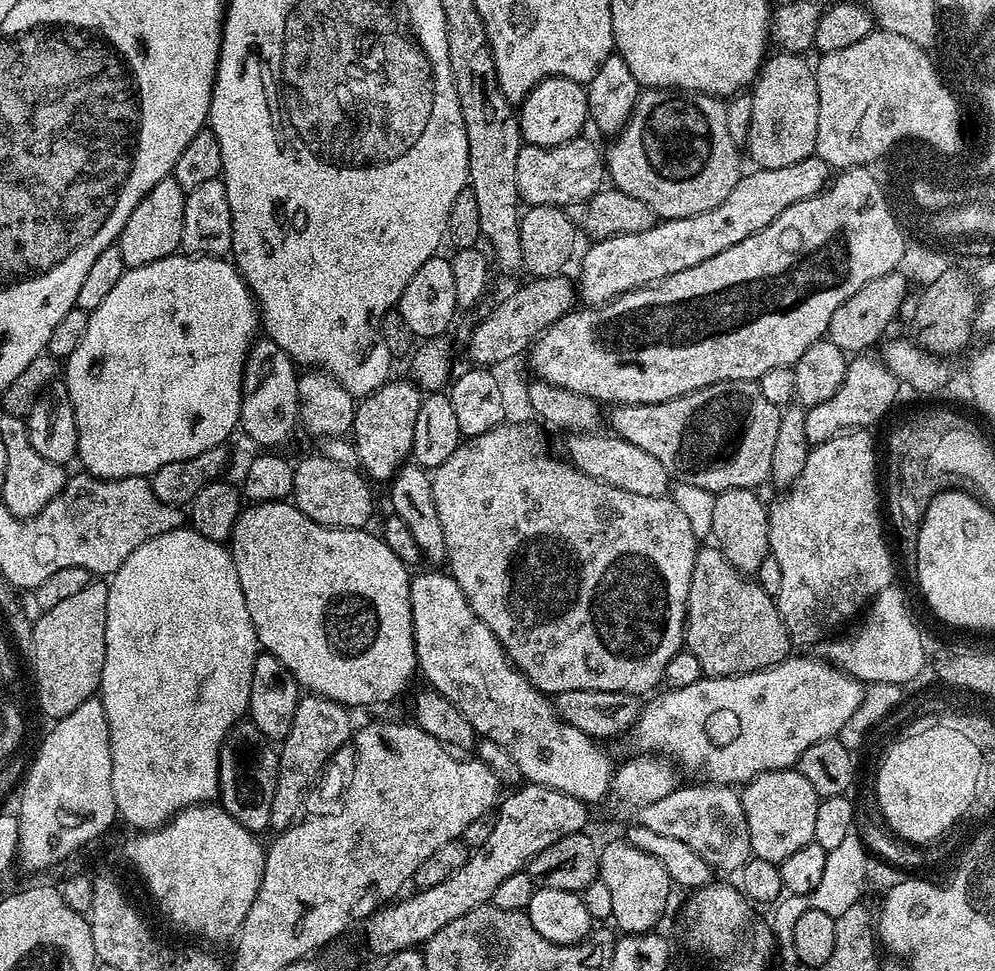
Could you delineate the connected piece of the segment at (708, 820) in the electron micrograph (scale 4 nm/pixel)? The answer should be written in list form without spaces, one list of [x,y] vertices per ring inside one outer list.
[[[688,782],[685,786],[677,786],[666,798],[659,802],[650,802],[650,806],[635,809],[635,823],[647,826],[658,834],[666,834],[666,838],[678,838],[678,842],[686,842],[690,850],[694,850],[714,870],[720,868],[724,872],[739,873],[742,865],[751,860],[752,847],[750,846],[750,830],[746,830],[746,816],[740,802],[740,792],[735,787],[726,784],[709,784],[707,782]]]

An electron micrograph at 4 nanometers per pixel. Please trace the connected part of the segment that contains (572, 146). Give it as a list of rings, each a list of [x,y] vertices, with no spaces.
[[[577,138],[570,142],[562,142],[558,146],[543,148],[533,144],[524,144],[518,154],[518,190],[521,201],[525,205],[554,204],[567,206],[586,202],[595,192],[600,191],[606,184],[606,156],[603,151],[596,149],[592,140]]]

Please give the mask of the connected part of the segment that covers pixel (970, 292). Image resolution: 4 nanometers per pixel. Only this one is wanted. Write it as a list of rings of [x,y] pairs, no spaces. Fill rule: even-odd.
[[[949,270],[937,281],[923,285],[924,293],[917,298],[916,309],[912,312],[910,336],[925,352],[941,358],[952,358],[952,355],[962,351],[967,346],[968,339],[974,336],[978,292],[973,281],[969,277],[968,280],[962,273]]]

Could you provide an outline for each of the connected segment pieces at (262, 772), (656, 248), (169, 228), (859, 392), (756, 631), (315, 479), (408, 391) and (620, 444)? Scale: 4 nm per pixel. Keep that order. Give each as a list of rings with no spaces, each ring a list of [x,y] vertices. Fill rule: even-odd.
[[[245,718],[235,724],[226,734],[224,745],[220,751],[220,790],[218,803],[221,808],[234,818],[234,822],[242,822],[246,830],[257,834],[269,831],[270,806],[274,802],[274,786],[278,778],[280,753],[277,745],[254,726],[251,719]]]
[[[815,154],[802,158],[802,162],[794,162],[794,166],[782,166],[781,168],[762,168],[752,170],[752,173],[741,175],[740,180],[726,194],[726,199],[714,210],[694,214],[677,220],[660,220],[650,230],[642,230],[642,234],[622,234],[614,238],[597,240],[589,243],[588,253],[580,260],[580,280],[578,279],[578,296],[585,305],[599,306],[615,296],[626,294],[630,290],[645,288],[648,284],[654,284],[657,280],[665,280],[670,274],[678,274],[678,270],[690,270],[690,266],[698,266],[698,262],[706,262],[706,258],[714,258],[722,254],[722,250],[730,250],[742,238],[750,238],[758,230],[770,226],[774,218],[782,214],[794,202],[802,202],[814,194],[818,194],[823,188],[829,187],[830,169],[826,161]]]
[[[170,175],[158,182],[154,190],[147,192],[138,206],[134,206],[130,218],[126,218],[126,226],[120,232],[118,241],[125,269],[158,262],[158,258],[171,256],[180,248],[185,195],[184,188],[178,186],[175,175]]]
[[[860,354],[848,360],[848,369],[841,386],[832,398],[827,398],[826,402],[809,407],[806,411],[806,438],[809,445],[815,446],[826,442],[830,438],[840,435],[841,432],[849,430],[868,430],[876,424],[892,408],[892,403],[896,400],[896,391],[901,391],[902,385],[897,380],[896,375],[890,371],[883,362],[883,359],[872,357],[872,354]]]
[[[701,547],[696,553],[684,618],[684,648],[694,654],[694,658],[698,658],[698,663],[708,678],[761,672],[789,659],[794,645],[778,614],[774,597],[766,594],[766,590],[762,590],[762,586],[756,583],[755,579],[730,566],[719,547],[711,547]]]
[[[316,454],[295,465],[290,500],[298,510],[302,510],[302,514],[306,514],[306,518],[327,528],[367,529],[368,519],[372,516],[371,487],[373,485],[355,467]]]
[[[389,379],[357,403],[350,439],[356,445],[356,459],[369,481],[391,481],[403,464],[409,463],[414,442],[414,422],[422,399],[421,389],[411,379]],[[364,467],[364,468],[363,468]]]
[[[577,432],[567,437],[564,448],[566,459],[573,468],[585,472],[590,478],[598,478],[610,486],[618,486],[622,490],[630,490],[630,494],[643,496],[667,497],[670,492],[670,477],[658,458],[646,454],[634,442],[626,442],[621,436],[607,434],[600,436],[596,432]]]

